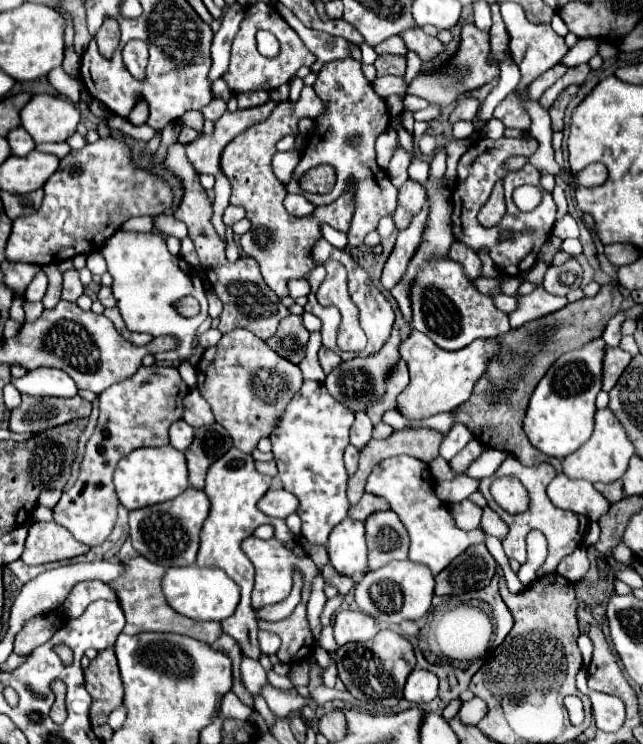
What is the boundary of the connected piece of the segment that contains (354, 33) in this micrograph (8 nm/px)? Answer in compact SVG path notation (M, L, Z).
M343 19L337 20L337 24L339 27L339 32L335 33L335 36L344 37L346 40L358 46L364 43L364 38L353 25L347 23Z

